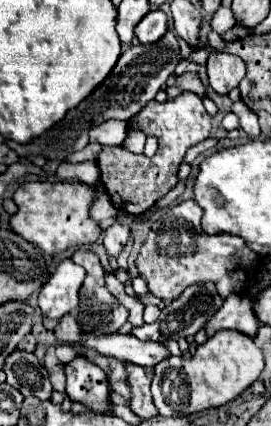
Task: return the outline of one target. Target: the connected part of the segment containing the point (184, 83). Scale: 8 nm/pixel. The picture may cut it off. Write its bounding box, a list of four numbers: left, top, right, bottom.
[165,72,205,98]

